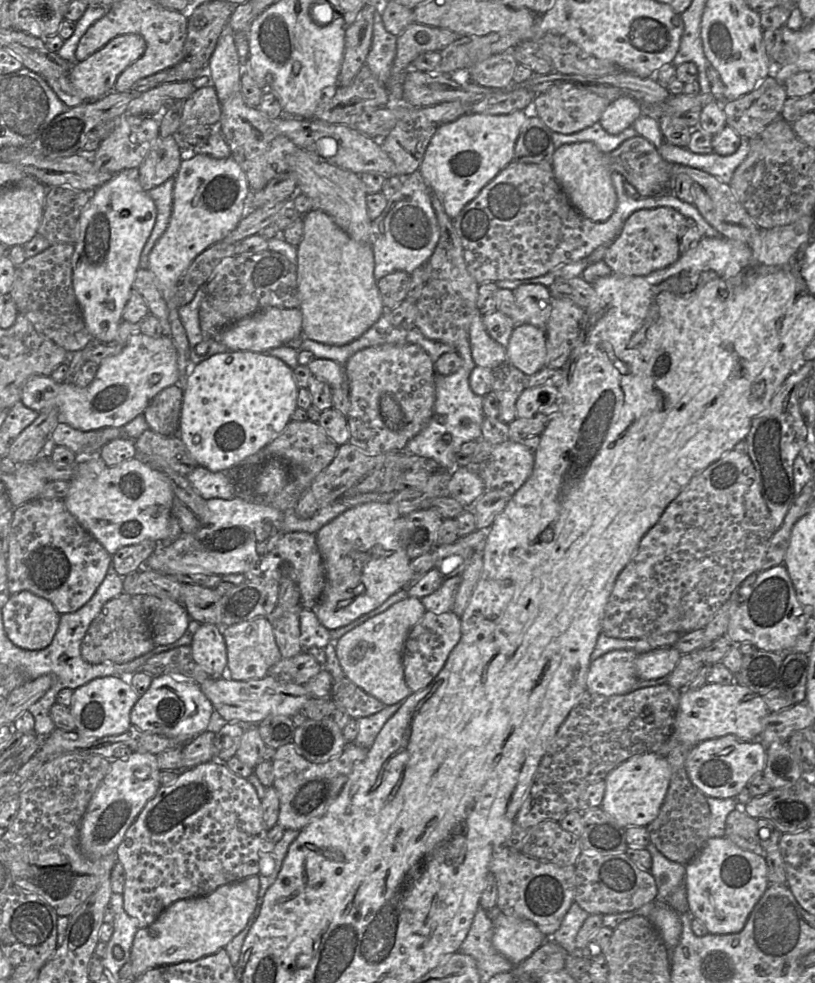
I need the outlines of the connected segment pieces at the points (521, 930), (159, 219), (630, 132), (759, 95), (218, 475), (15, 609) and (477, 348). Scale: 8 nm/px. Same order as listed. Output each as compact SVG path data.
M499 913L493 923L492 944L514 966L533 954L547 938L530 920Z
M171 177L159 186L147 191L148 195L155 203L157 215L152 232L140 255L140 269L148 269L150 251L168 226L173 205L173 188L174 178Z
M599 122L572 134L553 133L553 143L556 149L563 145L591 142L603 153L608 154L617 149L623 142L637 136L634 125L617 135L607 133Z
M768 76L752 92L735 101L725 102L724 112L727 126L734 129L742 138L753 138L779 118L787 99L785 85L779 84L773 76Z
M198 466L186 476L195 491L205 500L212 498L230 500L236 496L235 486L227 472L213 472Z
M28 591L10 595L2 608L7 637L14 645L26 650L47 647L58 628L59 617L50 601Z
M477 312L470 326L470 347L475 364L495 369L507 361L506 348L493 340L483 324L483 315Z

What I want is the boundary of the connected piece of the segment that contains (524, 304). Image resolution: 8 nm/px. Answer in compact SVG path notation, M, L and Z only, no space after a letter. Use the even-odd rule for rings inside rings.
M523 284L513 290L513 294L516 308L510 319L514 324L531 324L545 332L552 309L549 287L541 284Z

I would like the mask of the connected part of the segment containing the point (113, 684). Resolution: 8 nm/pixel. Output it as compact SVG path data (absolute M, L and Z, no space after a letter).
M117 675L95 678L74 689L69 707L76 722L76 732L85 739L124 733L131 726L131 710L139 697L128 679Z

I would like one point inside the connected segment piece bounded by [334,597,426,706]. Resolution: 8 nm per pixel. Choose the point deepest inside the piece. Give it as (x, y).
(370, 655)

